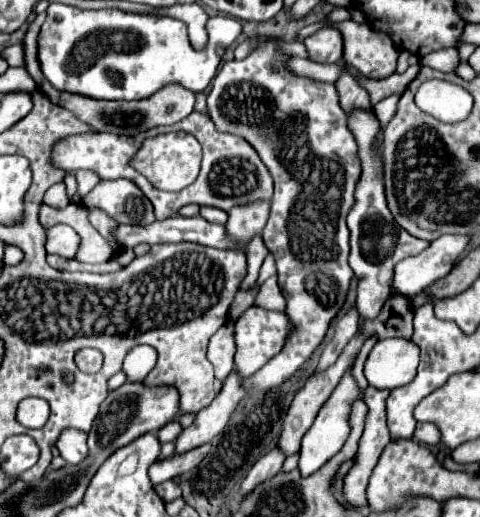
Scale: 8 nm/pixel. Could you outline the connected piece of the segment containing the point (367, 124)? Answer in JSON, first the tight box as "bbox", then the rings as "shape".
{"bbox":[347,107,429,319],"shape":[[[355,107],[347,115],[347,123],[351,133],[355,135],[357,147],[359,147],[359,159],[361,159],[361,177],[355,191],[355,205],[351,207],[347,215],[347,227],[351,231],[351,251],[349,251],[349,267],[353,269],[355,277],[359,279],[357,285],[357,309],[361,319],[377,317],[381,309],[381,301],[389,297],[391,293],[391,279],[393,279],[393,267],[417,253],[419,249],[425,249],[429,241],[421,241],[409,233],[405,233],[393,219],[391,211],[385,203],[385,191],[383,191],[383,163],[379,159],[379,153],[375,149],[375,141],[381,133],[381,121],[377,119],[373,109],[361,109]]]}

